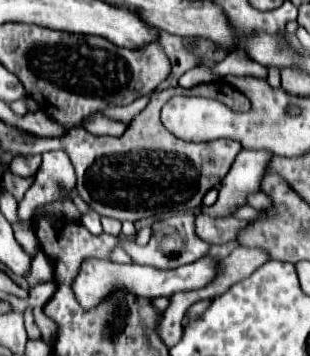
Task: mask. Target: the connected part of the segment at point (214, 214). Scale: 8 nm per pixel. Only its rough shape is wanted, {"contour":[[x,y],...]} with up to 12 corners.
{"contour":[[241,148],[201,214],[229,218],[261,192],[273,152]]}

